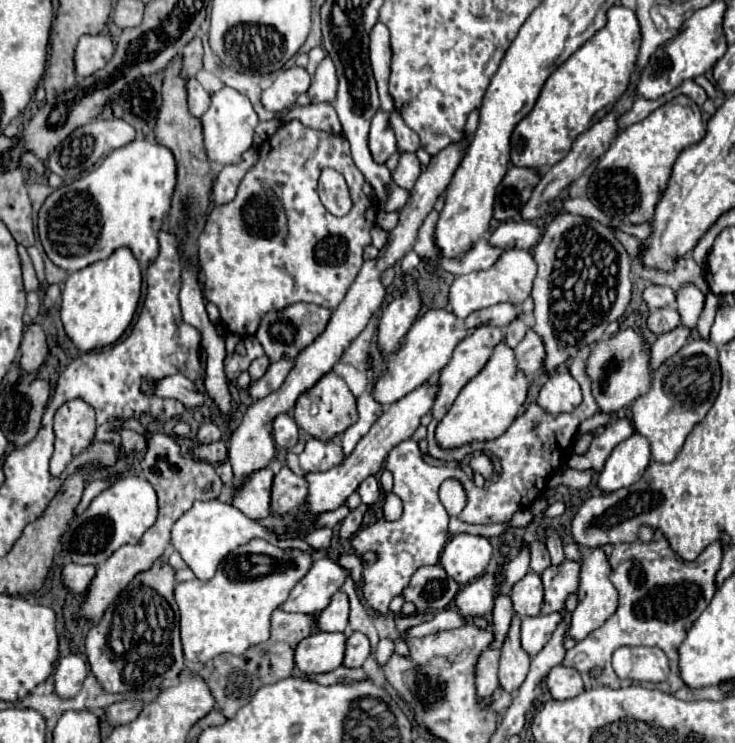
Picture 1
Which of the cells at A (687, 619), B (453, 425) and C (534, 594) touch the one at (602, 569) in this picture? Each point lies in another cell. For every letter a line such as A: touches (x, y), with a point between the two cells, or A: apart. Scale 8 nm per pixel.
A: touches (617, 601)
B: apart
C: apart

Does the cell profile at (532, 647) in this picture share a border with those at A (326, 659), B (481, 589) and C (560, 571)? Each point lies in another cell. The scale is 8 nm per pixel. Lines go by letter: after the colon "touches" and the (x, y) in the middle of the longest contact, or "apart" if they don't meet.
A: apart
B: apart
C: touches (550, 613)

